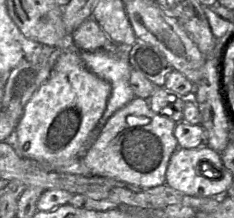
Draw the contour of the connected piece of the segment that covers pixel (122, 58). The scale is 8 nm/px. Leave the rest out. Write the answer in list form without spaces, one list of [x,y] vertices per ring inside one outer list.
[[[118,45],[115,52],[79,51],[85,67],[111,85],[104,113],[96,127],[91,131],[91,138],[81,150],[80,155],[77,155],[79,157],[82,157],[84,152],[88,150],[107,120],[135,97],[129,84],[132,67],[129,63],[128,51],[131,47]]]

